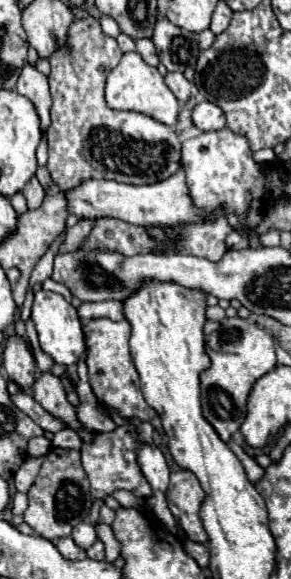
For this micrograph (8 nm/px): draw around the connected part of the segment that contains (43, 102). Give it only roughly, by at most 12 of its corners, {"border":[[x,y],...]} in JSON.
{"border":[[26,65],[16,91],[34,103],[40,129],[50,127],[48,79]]}

